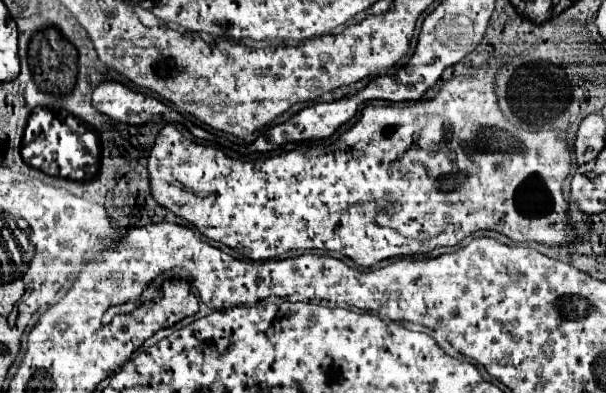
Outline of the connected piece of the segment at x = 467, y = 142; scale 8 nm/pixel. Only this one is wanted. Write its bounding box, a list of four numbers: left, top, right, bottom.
[149,58,577,268]

